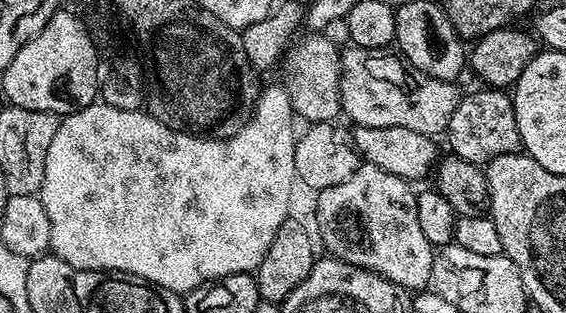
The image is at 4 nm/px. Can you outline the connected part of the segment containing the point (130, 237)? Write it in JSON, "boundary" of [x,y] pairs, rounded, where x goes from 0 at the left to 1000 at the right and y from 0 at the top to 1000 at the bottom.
{"boundary":[[[502,268],[475,272],[459,288],[454,335],[447,364],[426,415],[396,444],[380,438],[343,438],[337,425],[318,425],[288,393],[281,393],[261,358],[242,348],[212,348],[201,335],[166,329],[147,342],[138,361],[118,361],[108,374],[104,406],[97,419],[97,444],[90,444],[90,470],[83,470],[83,521],[76,546],[76,585],[69,620],[76,661],[83,661],[83,700],[90,700],[92,818],[125,840],[125,853],[141,859],[177,859],[201,879],[226,879],[251,901],[279,911],[284,923],[300,923],[304,936],[330,942],[341,923],[364,911],[369,898],[383,898],[410,872],[447,872],[465,840],[465,815],[472,815],[472,789],[479,789],[479,764],[486,764],[486,738],[512,690],[511,652],[518,642],[518,591],[525,578],[521,546],[521,470],[527,428],[518,425],[521,364]]]}

